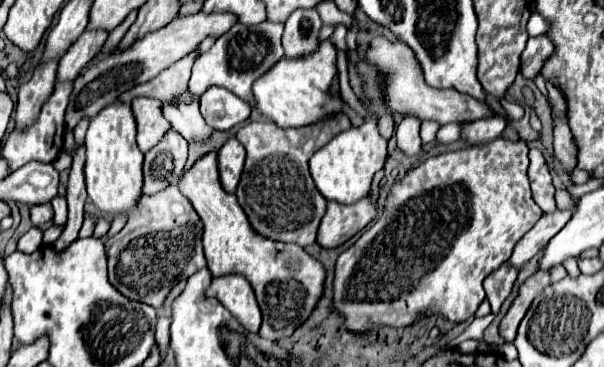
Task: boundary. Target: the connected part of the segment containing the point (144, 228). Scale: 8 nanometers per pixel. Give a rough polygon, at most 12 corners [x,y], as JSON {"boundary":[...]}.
{"boundary":[[176,184],[142,196],[106,242],[110,282],[160,308],[206,266]]}

